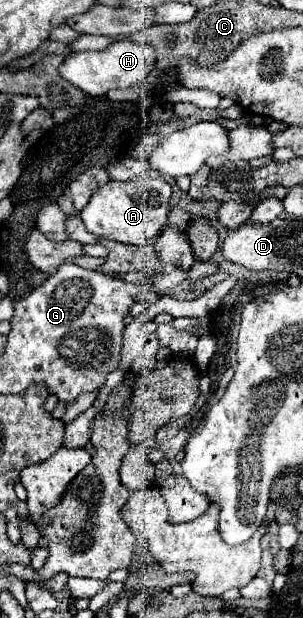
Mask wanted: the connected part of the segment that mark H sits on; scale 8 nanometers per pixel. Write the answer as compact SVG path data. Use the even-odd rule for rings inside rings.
M119 39L103 51L83 51L83 53L69 55L63 61L63 65L59 67L59 73L67 81L71 81L79 89L83 89L87 95L99 97L111 89L127 89L127 87L133 87L133 85L141 83L143 79L147 79L147 75L155 67L155 61L157 61L155 57L157 57L157 53L155 53L153 45L143 43L143 41Z

